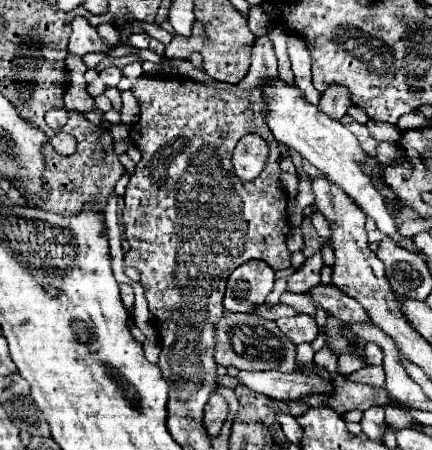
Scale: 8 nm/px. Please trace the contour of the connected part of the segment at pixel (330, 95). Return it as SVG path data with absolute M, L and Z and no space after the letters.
M331 87L327 89L323 95L321 95L321 101L319 101L319 107L323 107L325 113L329 113L331 117L343 117L347 113L347 109L351 107L351 97L349 97L349 91L341 87Z

